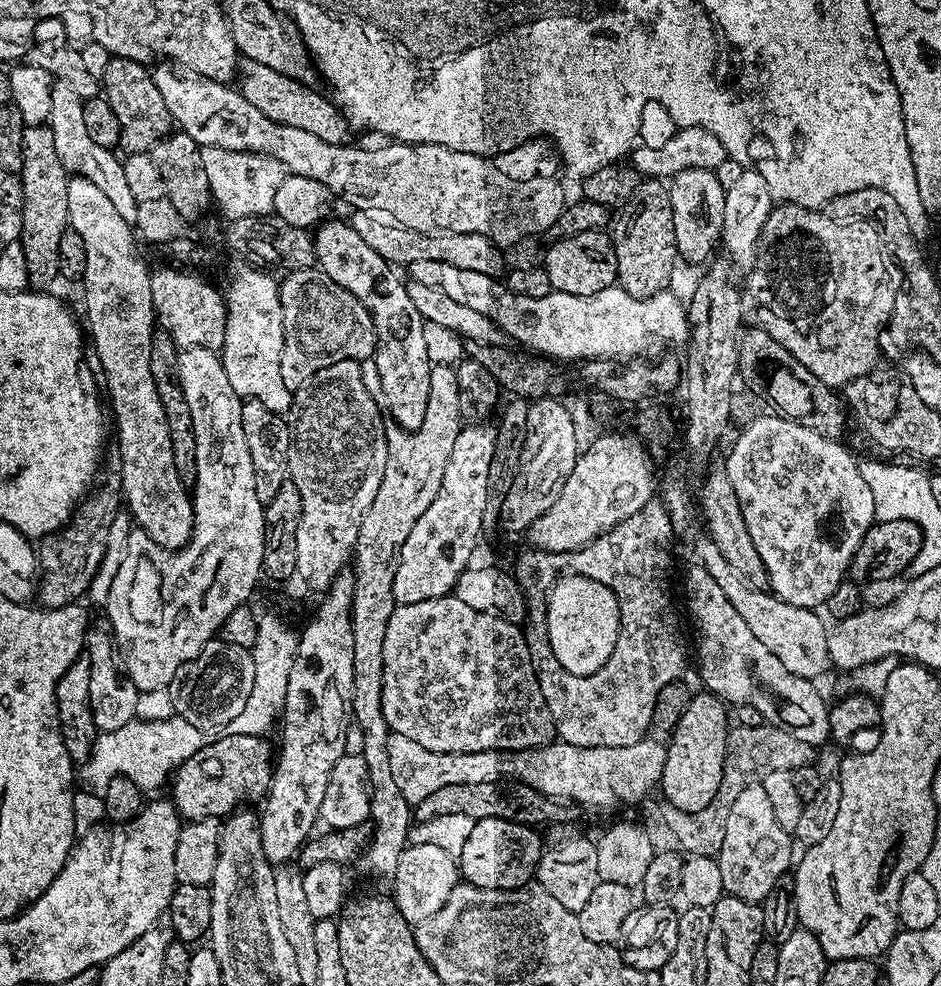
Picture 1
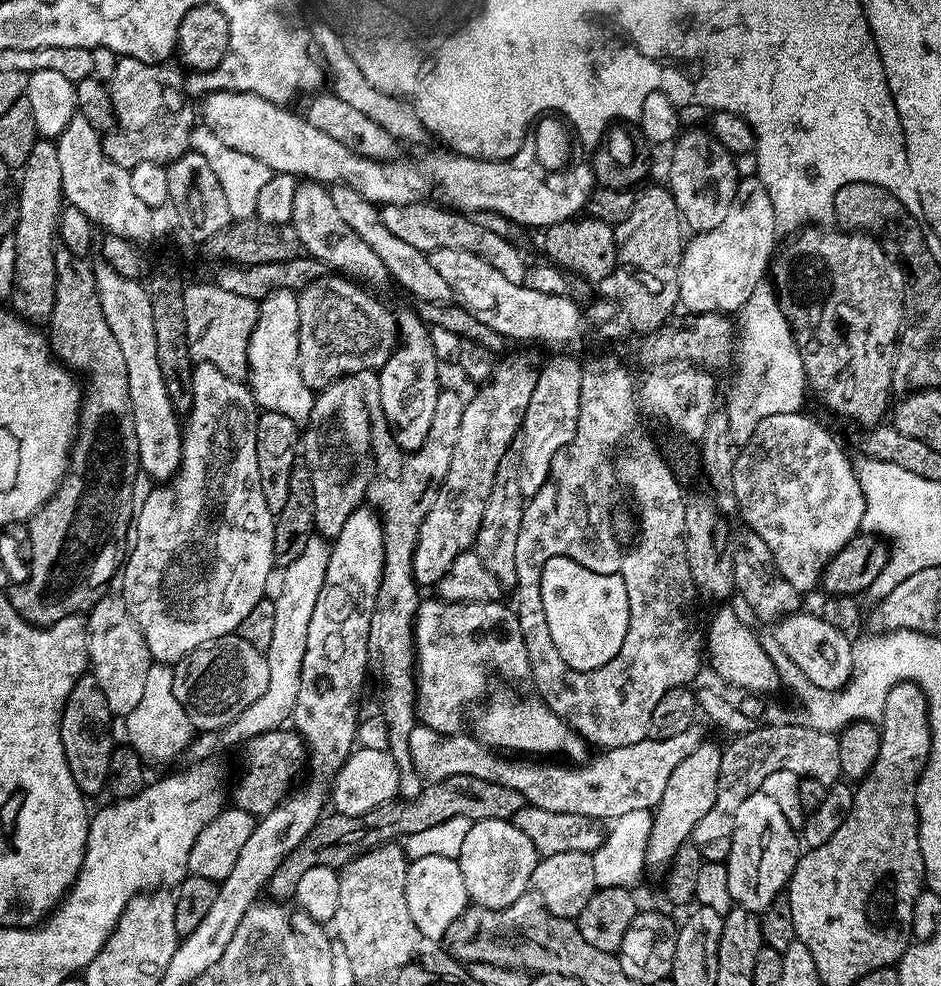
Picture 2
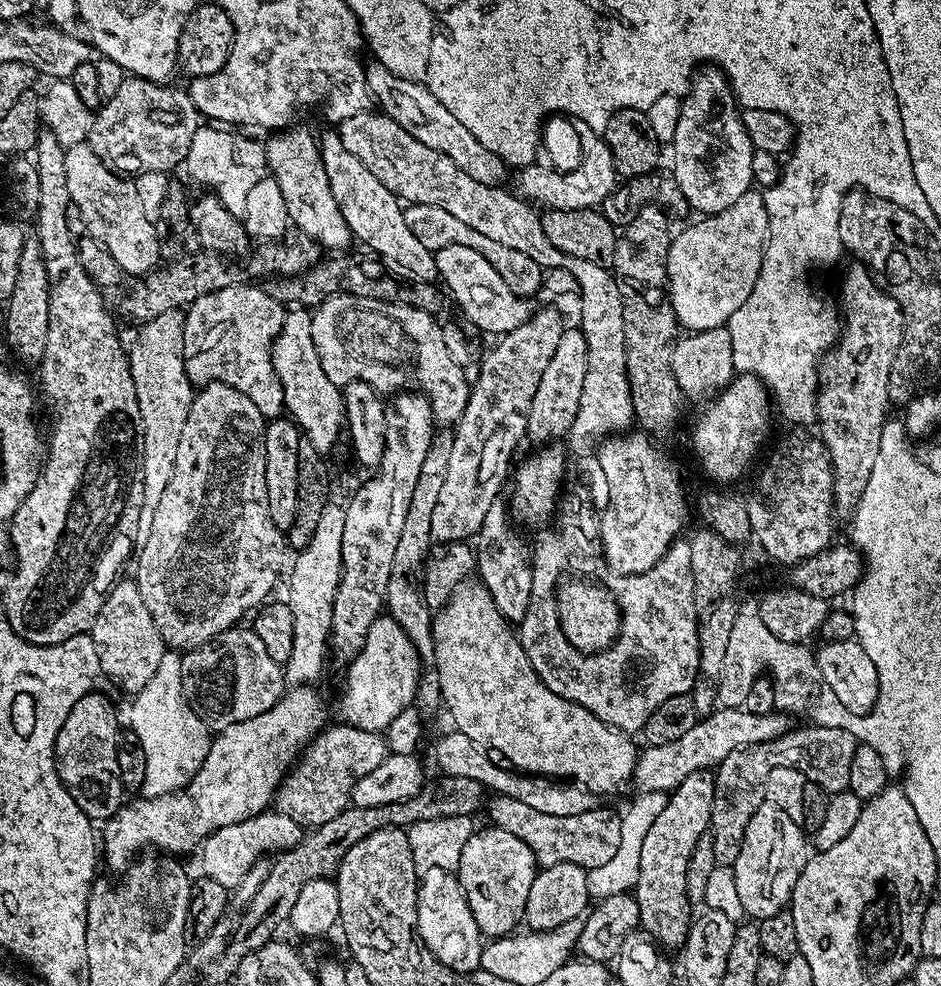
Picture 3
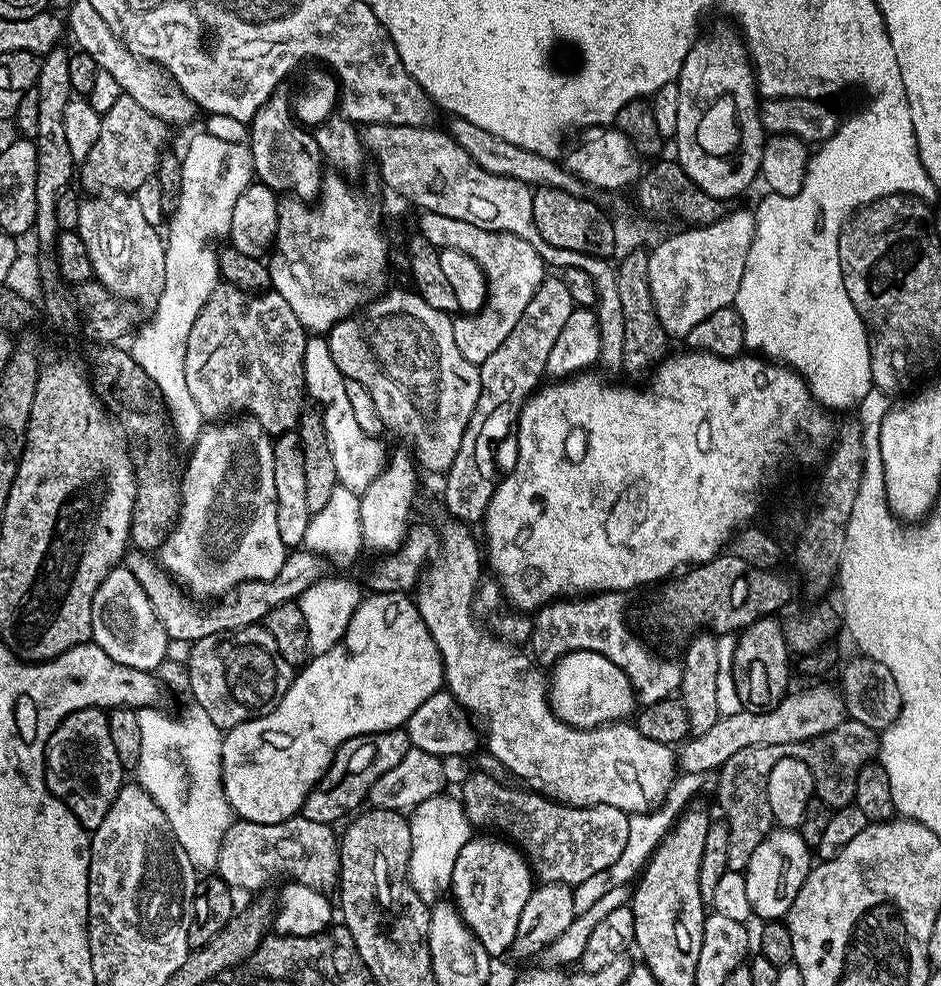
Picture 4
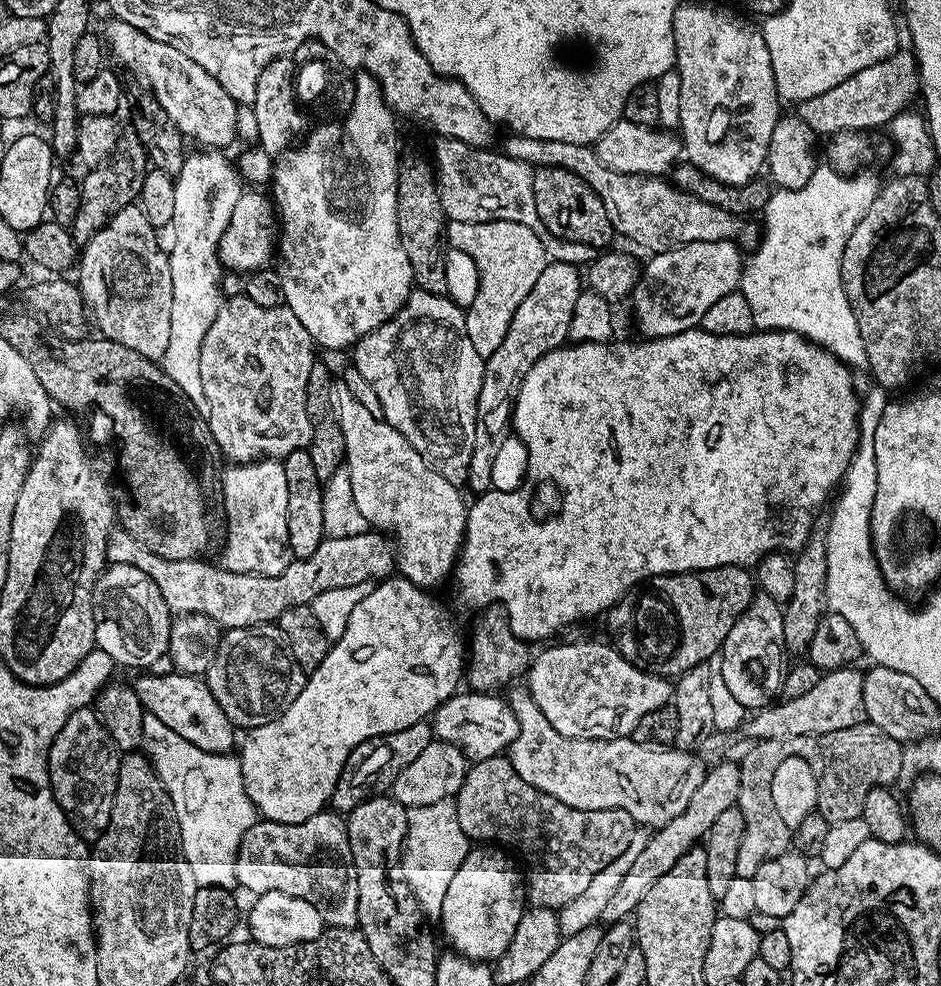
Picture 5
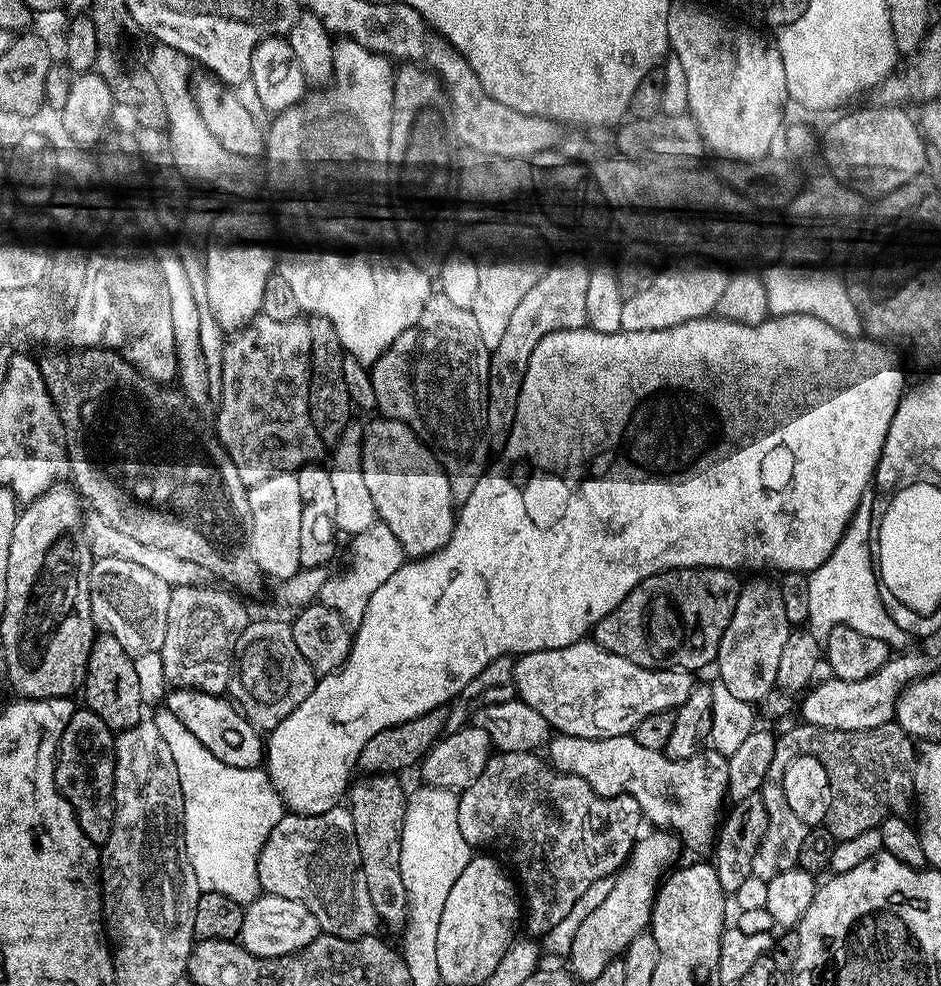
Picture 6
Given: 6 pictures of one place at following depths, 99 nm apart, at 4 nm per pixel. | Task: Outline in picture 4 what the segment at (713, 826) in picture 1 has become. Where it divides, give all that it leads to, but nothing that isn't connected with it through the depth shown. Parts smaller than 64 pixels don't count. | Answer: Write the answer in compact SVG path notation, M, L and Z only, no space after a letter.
M846 718L838 727L826 735L818 736L811 741L783 744L782 746L746 746L746 750L738 750L718 770L715 781L716 800L720 803L719 815L728 826L730 842L726 846L728 871L743 872L750 862L750 854L758 850L769 832L773 831L774 821L770 810L770 798L766 794L766 782L770 778L770 770L782 758L808 756L816 770L820 770L820 782L824 782L826 798L846 798L852 804L858 771L879 753L879 735L875 729Z

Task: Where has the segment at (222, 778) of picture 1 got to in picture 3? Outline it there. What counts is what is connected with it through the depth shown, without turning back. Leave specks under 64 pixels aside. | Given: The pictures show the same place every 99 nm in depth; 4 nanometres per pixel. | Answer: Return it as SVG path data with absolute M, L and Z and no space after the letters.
M343 722L336 724L334 728L325 727L316 739L301 751L298 759L292 764L290 771L284 776L276 789L275 811L292 818L304 830L322 826L326 822L330 822L330 818L338 818L338 814L342 814L342 810L346 810L352 804L354 786L362 778L366 778L366 774L370 774L370 770L382 766L382 762L390 754L387 739L381 733L362 730Z

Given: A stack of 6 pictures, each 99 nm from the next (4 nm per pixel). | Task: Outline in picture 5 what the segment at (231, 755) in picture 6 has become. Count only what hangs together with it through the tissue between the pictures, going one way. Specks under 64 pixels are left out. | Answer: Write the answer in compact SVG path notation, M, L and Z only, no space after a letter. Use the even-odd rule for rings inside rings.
M162 672L158 676L142 674L139 675L142 677L135 680L134 687L145 713L156 716L158 722L162 722L162 726L170 726L170 730L179 732L181 736L187 736L191 744L202 750L231 753L237 743L237 729L232 719L222 710L222 706L218 706L218 698L210 694L207 683L199 676L181 675L176 678L180 680L172 680L173 673L168 672ZM148 688L164 688L164 696L148 696Z

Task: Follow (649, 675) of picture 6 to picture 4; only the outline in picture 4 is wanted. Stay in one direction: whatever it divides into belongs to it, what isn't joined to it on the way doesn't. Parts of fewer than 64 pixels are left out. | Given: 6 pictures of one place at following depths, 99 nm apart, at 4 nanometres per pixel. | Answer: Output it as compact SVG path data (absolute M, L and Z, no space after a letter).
M597 652L568 653L551 666L548 702L552 713L572 728L600 728L604 724L624 722L638 708L630 678L610 658Z

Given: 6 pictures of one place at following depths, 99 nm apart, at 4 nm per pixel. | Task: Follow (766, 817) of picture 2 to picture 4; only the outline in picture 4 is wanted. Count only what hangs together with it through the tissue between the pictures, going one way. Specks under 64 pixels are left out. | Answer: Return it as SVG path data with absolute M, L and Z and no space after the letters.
M777 827L769 832L758 850L750 854L750 862L743 871L746 895L750 898L753 913L761 916L759 919L764 922L787 917L794 898L798 898L798 890L802 890L802 882L806 882L813 867L814 856L810 845L802 839L799 831Z

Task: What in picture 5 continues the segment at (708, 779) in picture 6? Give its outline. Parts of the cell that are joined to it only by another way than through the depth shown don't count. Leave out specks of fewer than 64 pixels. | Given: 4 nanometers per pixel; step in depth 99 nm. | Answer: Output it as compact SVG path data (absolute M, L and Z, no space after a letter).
M512 686L507 689L508 705L514 710L514 718L518 718L520 733L514 738L510 749L510 759L514 770L530 786L558 798L571 808L578 810L606 810L617 808L626 810L630 818L634 818L637 825L652 824L661 826L670 817L682 814L686 810L690 798L698 790L706 773L706 764L688 750L681 750L675 746L653 746L635 738L621 738L618 740L579 740L566 738L546 722L546 714L538 710L538 702L530 695L527 687Z

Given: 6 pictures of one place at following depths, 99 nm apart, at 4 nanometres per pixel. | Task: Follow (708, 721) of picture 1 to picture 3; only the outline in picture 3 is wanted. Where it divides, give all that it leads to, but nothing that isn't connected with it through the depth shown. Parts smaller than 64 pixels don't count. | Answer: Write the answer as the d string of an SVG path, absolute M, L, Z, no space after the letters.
M711 771L690 774L690 778L685 778L674 791L668 793L666 810L654 818L654 826L646 830L646 839L642 841L642 855L638 857L638 878L634 885L634 895L640 911L640 928L648 931L645 933L664 950L683 949L688 928L694 919L694 905L688 899L686 890L686 870L690 866L690 854L694 854L694 846L698 846L698 838L709 831L712 823L715 785L716 778Z

